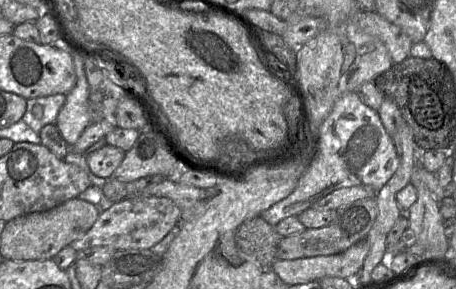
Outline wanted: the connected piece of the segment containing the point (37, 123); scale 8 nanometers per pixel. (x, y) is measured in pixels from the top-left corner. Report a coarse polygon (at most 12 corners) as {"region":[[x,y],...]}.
{"region":[[64,94],[26,99],[21,120],[39,134],[55,124]]}

